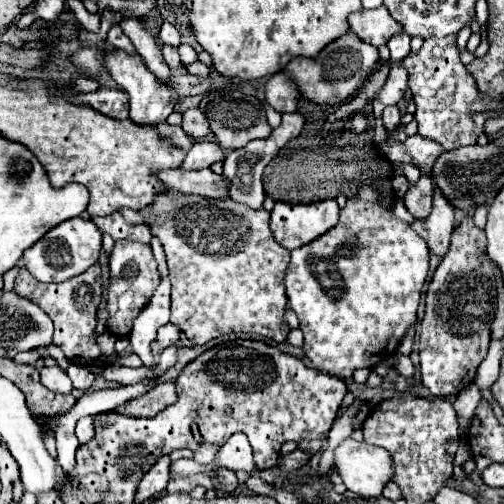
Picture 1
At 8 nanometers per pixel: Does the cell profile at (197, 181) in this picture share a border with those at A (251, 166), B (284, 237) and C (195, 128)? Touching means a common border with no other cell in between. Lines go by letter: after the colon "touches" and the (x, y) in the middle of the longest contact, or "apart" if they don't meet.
A: touches (230, 183)
B: apart
C: apart

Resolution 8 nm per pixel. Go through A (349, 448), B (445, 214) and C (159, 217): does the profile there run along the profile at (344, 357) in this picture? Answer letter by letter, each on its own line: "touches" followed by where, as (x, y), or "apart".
A: apart
B: touches (420, 236)
C: touches (284, 278)

